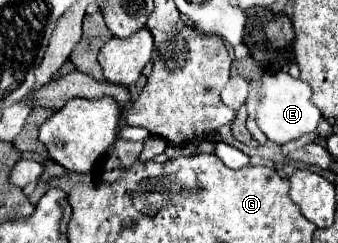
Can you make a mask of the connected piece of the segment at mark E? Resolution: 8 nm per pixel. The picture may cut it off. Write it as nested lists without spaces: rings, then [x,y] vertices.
[[[288,74],[288,84],[274,84],[274,100],[262,100],[260,108],[258,108],[258,126],[260,130],[268,136],[268,140],[276,142],[276,144],[286,144],[290,140],[296,140],[304,134],[316,132],[316,124],[322,118],[320,110],[314,106],[312,102],[312,90],[306,82],[290,78]]]

